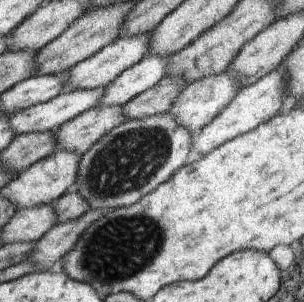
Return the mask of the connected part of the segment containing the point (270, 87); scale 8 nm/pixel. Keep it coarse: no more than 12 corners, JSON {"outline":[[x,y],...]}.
{"outline":[[278,66],[238,89],[199,131],[201,156],[276,114],[285,94]]}

